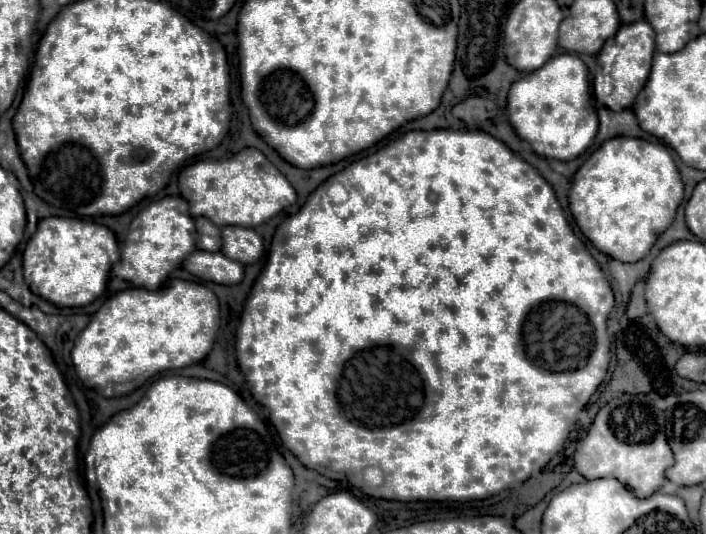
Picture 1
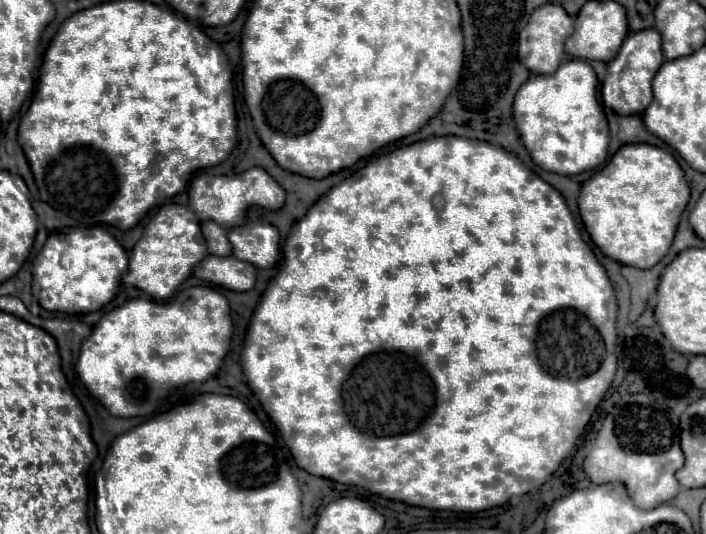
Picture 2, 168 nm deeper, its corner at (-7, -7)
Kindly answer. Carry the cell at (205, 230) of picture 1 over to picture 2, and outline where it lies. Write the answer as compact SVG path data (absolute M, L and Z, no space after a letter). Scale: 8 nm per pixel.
M201 222L201 230L203 230L203 236L207 240L207 250L209 254L215 254L215 256L231 256L231 244L227 240L227 230L221 228L217 222Z

